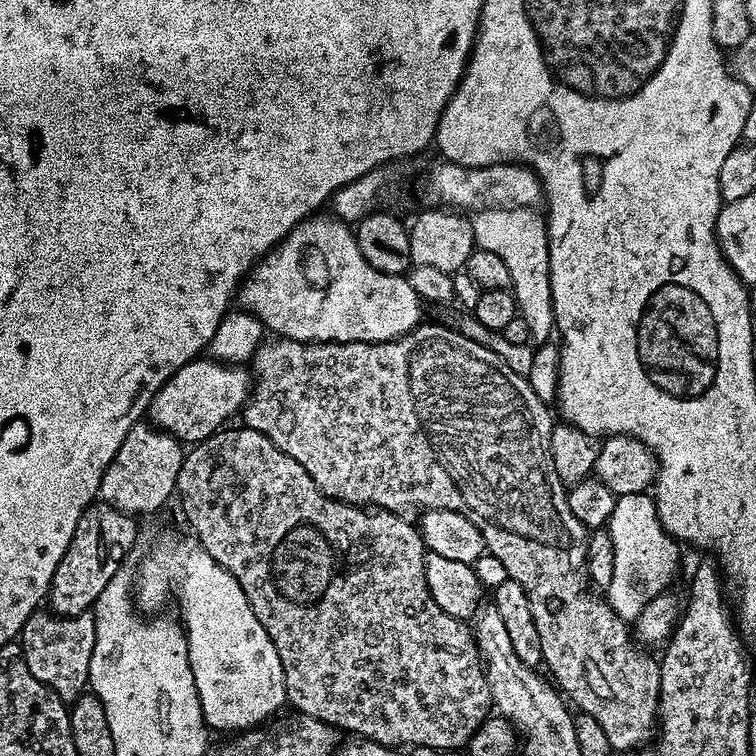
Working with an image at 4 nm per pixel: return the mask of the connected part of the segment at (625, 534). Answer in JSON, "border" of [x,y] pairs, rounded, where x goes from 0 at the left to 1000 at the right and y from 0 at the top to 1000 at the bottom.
{"border":[[[853,651],[816,657],[812,680],[808,681],[804,700],[808,706],[808,717],[812,721],[812,761],[808,770],[804,771],[802,792],[816,816],[827,823],[839,823],[845,819],[848,810],[861,795],[882,782],[881,775],[897,751],[898,725],[901,724],[874,696],[869,683],[866,657]]]}

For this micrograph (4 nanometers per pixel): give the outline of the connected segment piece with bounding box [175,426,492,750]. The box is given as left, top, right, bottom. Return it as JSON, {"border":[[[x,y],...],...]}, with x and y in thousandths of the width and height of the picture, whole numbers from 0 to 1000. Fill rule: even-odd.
{"border":[[[316,563],[317,566],[298,565],[295,569],[286,571],[278,579],[266,582],[263,587],[255,587],[245,597],[243,610],[241,611],[241,622],[235,622],[235,638],[233,639],[231,655],[238,656],[238,672],[243,676],[243,683],[249,687],[249,693],[255,698],[258,713],[265,724],[271,725],[278,733],[278,738],[283,738],[283,743],[288,743],[299,753],[304,761],[315,770],[315,775],[320,775],[320,786],[325,786],[325,791],[331,796],[331,802],[336,807],[336,812],[341,817],[341,823],[347,823],[347,828],[352,833],[352,839],[357,839],[357,849],[362,849],[362,860],[368,860],[368,870],[373,870],[373,892],[378,892],[378,918],[381,919],[380,930],[388,931],[390,940],[398,947],[409,947],[410,950],[421,950],[426,955],[431,955],[438,963],[448,966],[451,970],[466,968],[467,975],[480,976],[483,979],[499,979],[501,984],[512,984],[515,989],[586,989],[597,992],[597,989],[612,991],[618,985],[619,978],[626,968],[631,968],[638,960],[638,955],[644,952],[651,937],[651,919],[646,911],[646,897],[640,892],[640,881],[635,870],[635,861],[630,857],[630,843],[626,832],[620,829],[615,821],[602,820],[595,812],[590,812],[585,807],[585,802],[579,802],[579,796],[571,794],[569,780],[563,775],[563,749],[561,738],[563,726],[561,713],[556,710],[556,700],[549,692],[545,693],[540,688],[533,688],[533,681],[521,677],[509,677],[507,675],[488,675],[481,669],[468,667],[458,667],[454,661],[444,661],[440,656],[433,656],[430,651],[410,632],[410,627],[405,627],[405,622],[394,611],[389,611],[389,606],[384,606],[373,595],[368,595],[368,590],[362,590],[362,585],[357,585],[357,579],[352,579],[352,574],[347,574],[341,569],[327,563]]]}

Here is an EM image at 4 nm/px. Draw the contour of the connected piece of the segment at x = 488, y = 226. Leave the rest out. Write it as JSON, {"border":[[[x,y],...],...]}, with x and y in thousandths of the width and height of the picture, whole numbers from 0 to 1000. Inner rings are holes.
{"border":[[[708,274],[696,275],[638,275],[623,287],[627,315],[631,329],[648,331],[652,336],[659,336],[664,347],[675,357],[677,369],[676,380],[684,388],[725,385],[725,358],[728,357],[728,339],[725,337],[725,299],[718,284],[709,282]]]}

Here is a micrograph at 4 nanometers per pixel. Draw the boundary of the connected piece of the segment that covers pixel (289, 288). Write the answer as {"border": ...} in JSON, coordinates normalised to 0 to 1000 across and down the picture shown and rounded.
{"border":[[[414,283],[389,299],[372,323],[340,344],[315,382],[316,406],[332,418],[340,418],[356,440],[401,455],[508,455],[544,439],[558,423],[558,398],[548,389],[548,378],[542,378],[534,365],[495,357],[495,352],[479,341],[479,331],[474,331],[470,306],[448,286],[429,284]]]}

